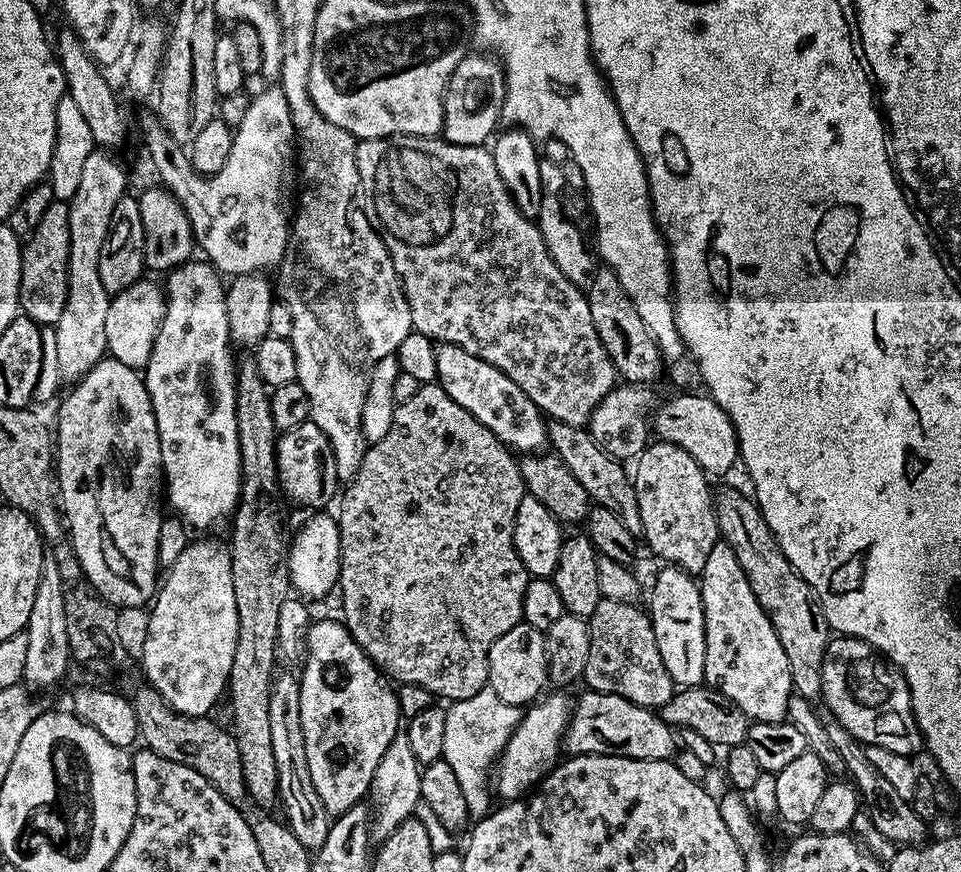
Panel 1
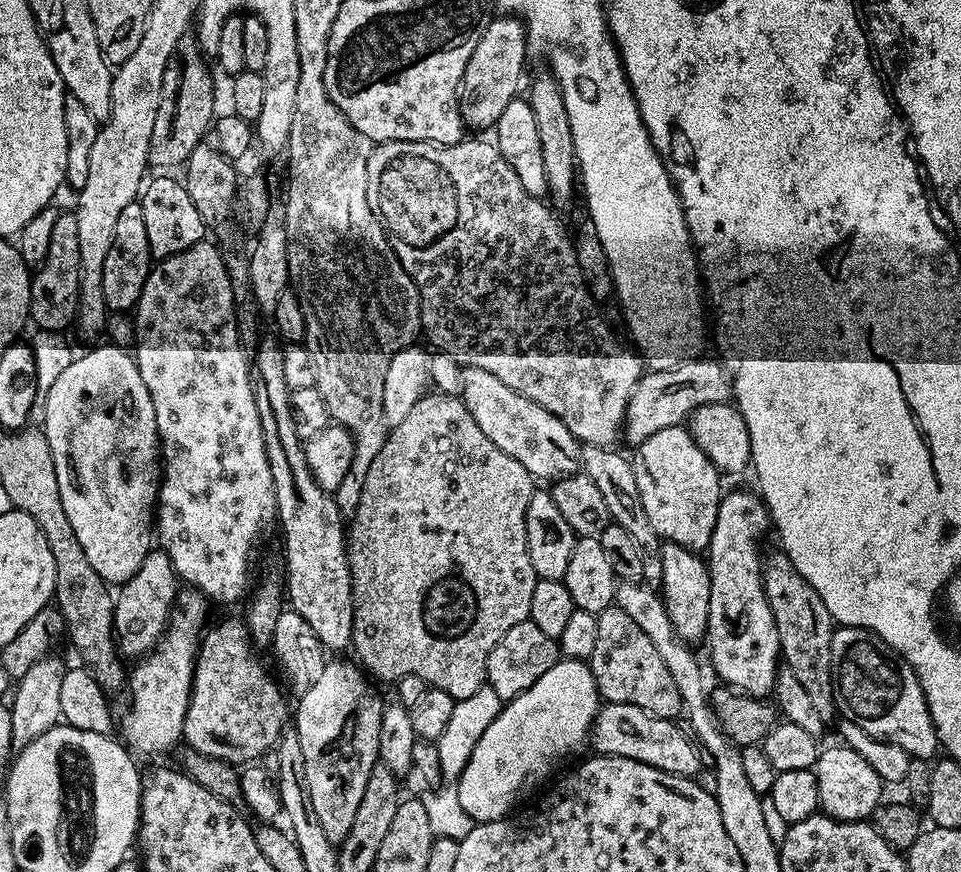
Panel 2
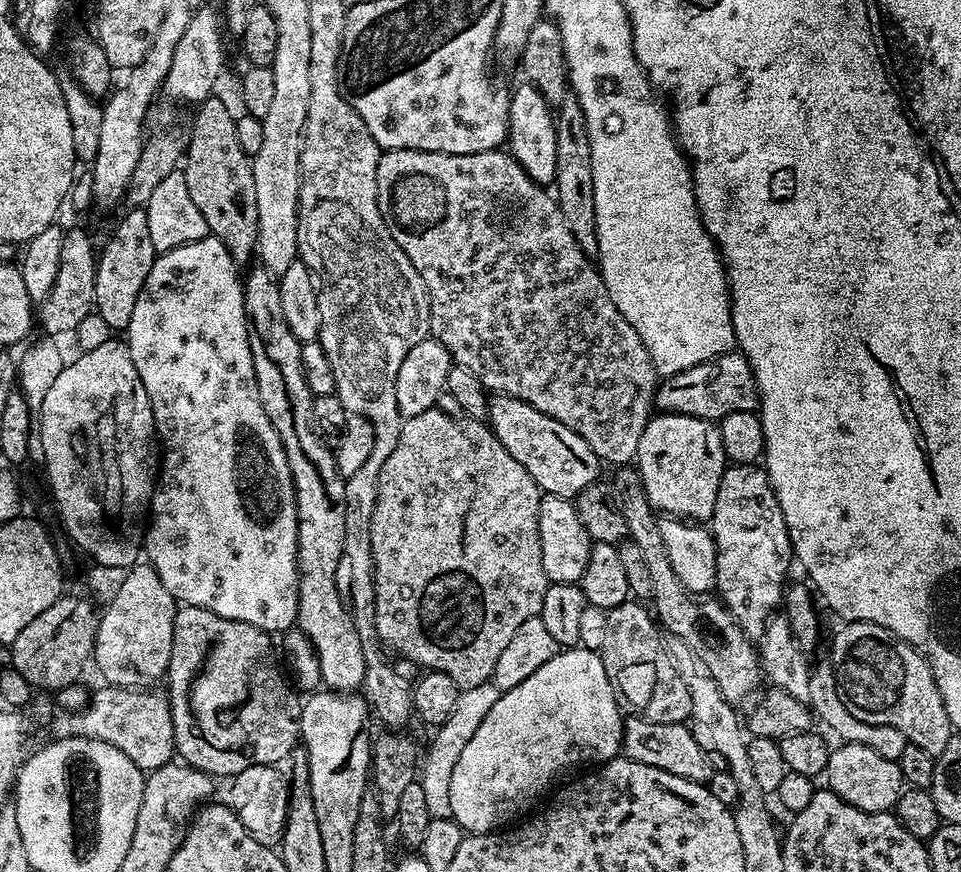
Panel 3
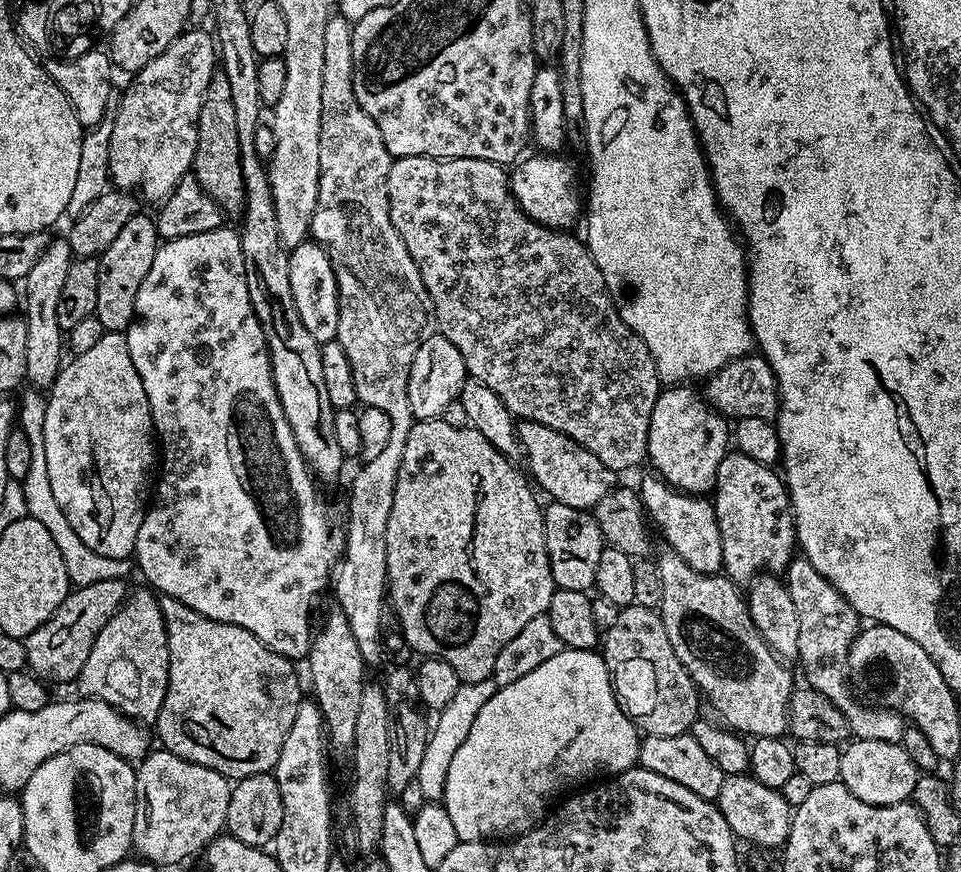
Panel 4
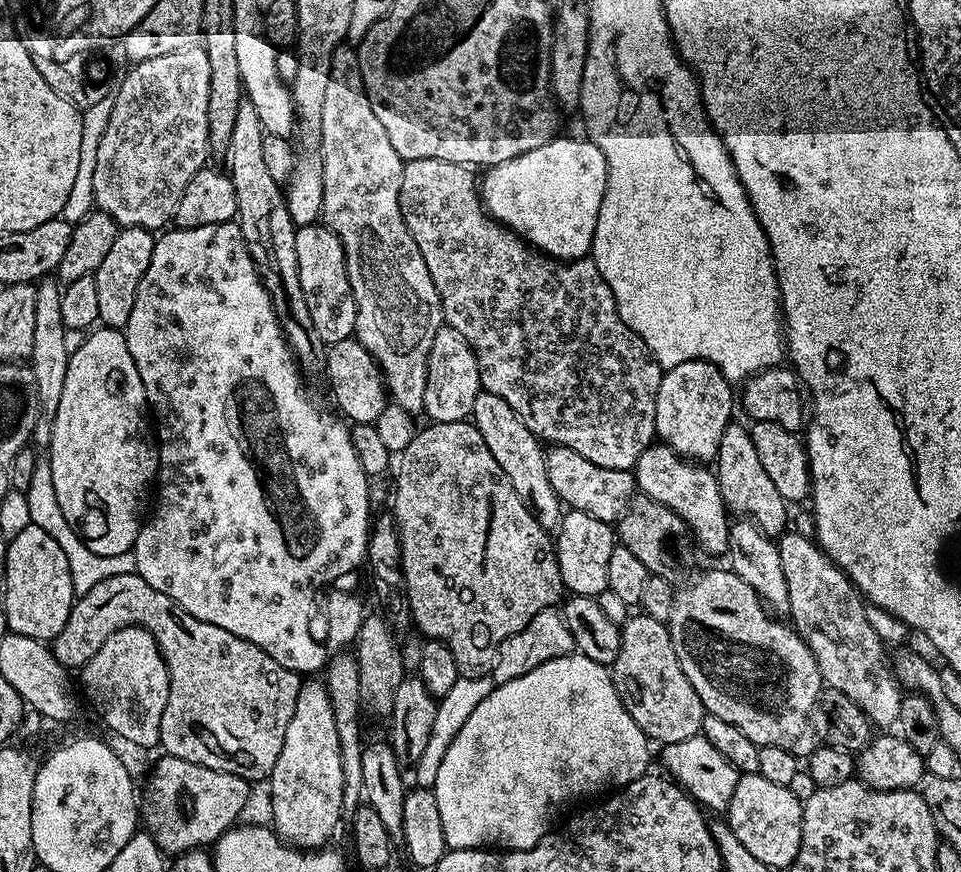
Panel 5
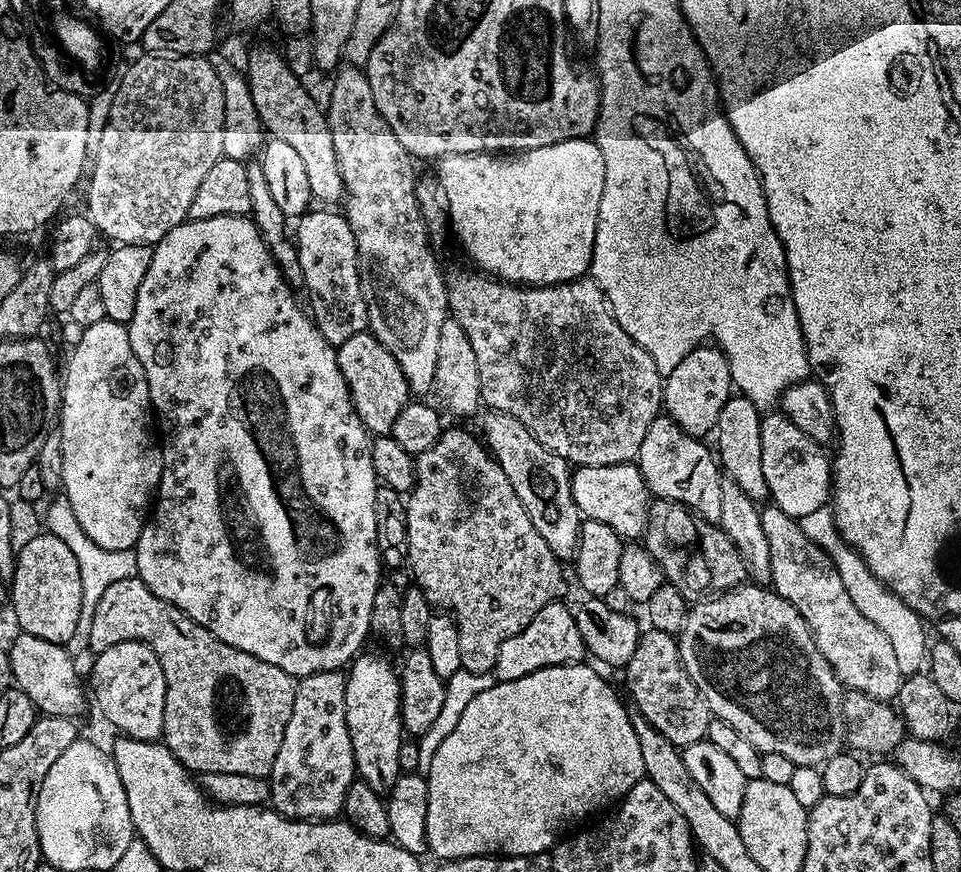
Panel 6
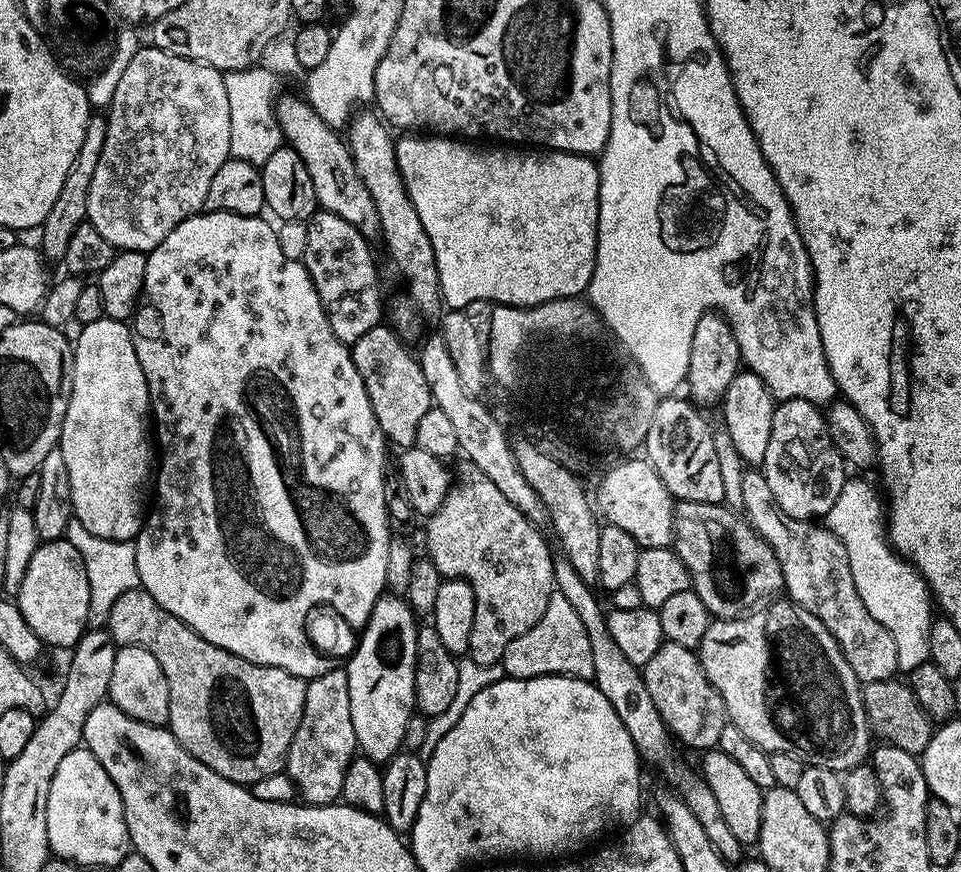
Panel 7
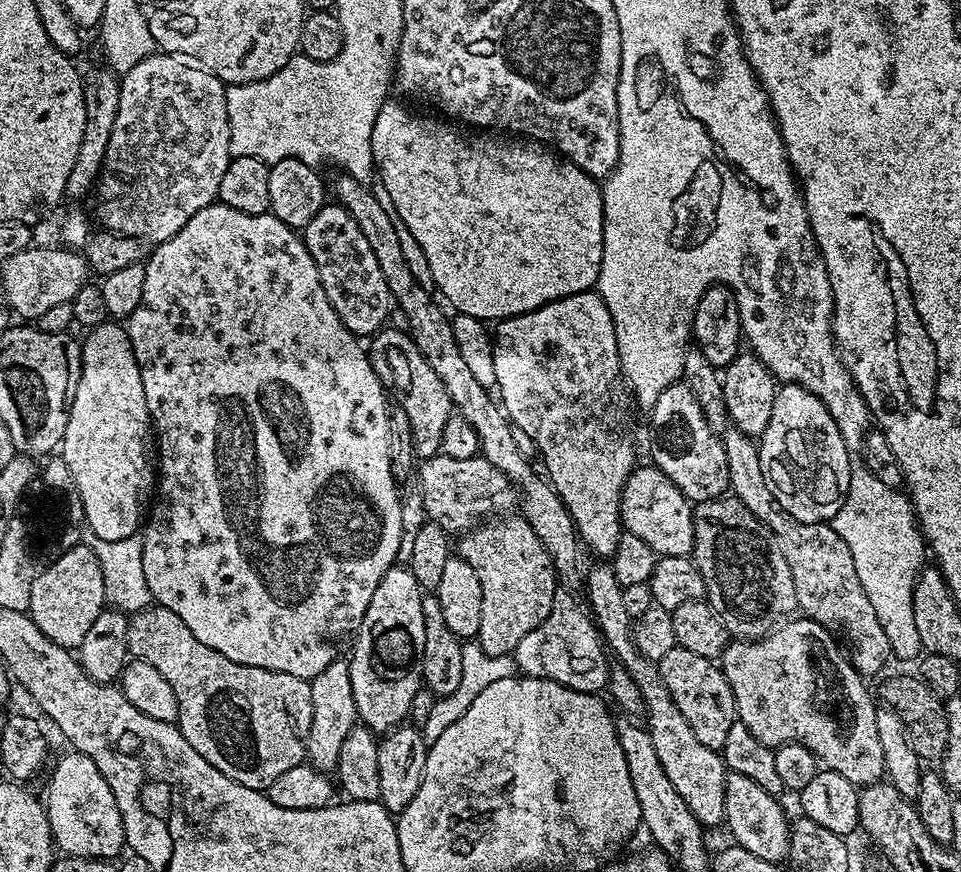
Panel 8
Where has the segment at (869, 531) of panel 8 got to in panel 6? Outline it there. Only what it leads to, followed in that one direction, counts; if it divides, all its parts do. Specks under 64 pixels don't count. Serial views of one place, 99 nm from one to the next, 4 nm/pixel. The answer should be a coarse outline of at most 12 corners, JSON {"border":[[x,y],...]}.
{"border":[[799,517],[854,606],[890,638],[904,677],[925,667],[929,629],[845,544],[836,517]]}

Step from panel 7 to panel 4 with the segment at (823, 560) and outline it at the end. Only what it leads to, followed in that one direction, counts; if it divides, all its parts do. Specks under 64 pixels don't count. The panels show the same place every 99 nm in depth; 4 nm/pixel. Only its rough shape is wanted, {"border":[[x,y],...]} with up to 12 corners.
{"border":[[803,558],[786,583],[798,667],[855,739],[901,743],[904,717],[846,679],[862,618]]}

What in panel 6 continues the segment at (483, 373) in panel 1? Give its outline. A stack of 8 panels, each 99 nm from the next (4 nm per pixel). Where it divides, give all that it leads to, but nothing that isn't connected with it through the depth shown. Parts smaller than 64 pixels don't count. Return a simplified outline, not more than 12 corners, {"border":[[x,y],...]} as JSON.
{"border":[[635,463],[581,464],[581,517],[625,541],[648,529],[650,493]]}

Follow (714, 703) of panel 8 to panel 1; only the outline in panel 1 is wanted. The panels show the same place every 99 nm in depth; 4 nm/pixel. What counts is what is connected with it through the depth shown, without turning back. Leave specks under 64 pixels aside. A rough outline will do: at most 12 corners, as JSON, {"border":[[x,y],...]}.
{"border":[[602,598],[582,680],[653,710],[674,685],[652,619]]}

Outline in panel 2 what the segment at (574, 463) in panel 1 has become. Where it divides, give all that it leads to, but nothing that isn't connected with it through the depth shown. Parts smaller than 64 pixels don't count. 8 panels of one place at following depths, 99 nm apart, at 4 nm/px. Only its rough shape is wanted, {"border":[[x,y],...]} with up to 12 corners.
{"border":[[615,447],[580,449],[606,510],[642,550],[642,580],[659,589],[660,536],[650,526],[632,461]]}

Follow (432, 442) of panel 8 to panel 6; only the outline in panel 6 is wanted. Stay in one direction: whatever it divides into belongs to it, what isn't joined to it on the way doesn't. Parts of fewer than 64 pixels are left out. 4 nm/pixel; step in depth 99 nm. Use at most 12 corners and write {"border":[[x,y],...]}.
{"border":[[365,330],[338,345],[354,410],[390,436],[410,402],[394,354]]}

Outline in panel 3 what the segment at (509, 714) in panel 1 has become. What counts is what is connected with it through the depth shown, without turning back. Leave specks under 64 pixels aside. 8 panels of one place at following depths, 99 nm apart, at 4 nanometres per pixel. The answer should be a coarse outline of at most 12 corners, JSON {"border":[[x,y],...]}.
{"border":[[466,688],[435,729],[419,773],[432,818],[449,818],[450,778],[500,691]]}

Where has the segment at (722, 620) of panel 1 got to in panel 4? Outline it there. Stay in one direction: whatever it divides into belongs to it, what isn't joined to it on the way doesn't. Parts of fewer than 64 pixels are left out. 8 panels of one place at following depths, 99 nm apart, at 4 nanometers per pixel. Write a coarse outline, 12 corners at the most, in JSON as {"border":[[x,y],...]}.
{"border":[[738,450],[714,503],[723,575],[787,573],[796,519],[781,473]]}

